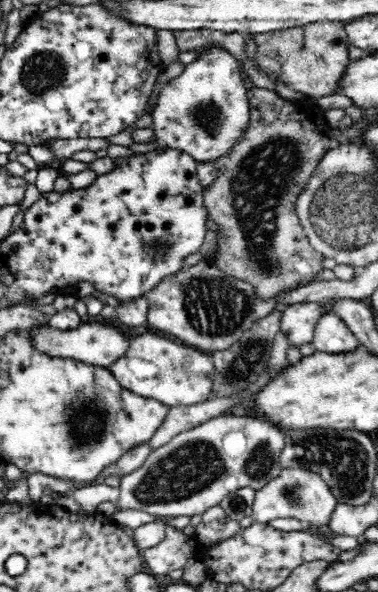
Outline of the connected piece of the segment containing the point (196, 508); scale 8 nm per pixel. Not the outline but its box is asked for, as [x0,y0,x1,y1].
[115,414,285,516]

